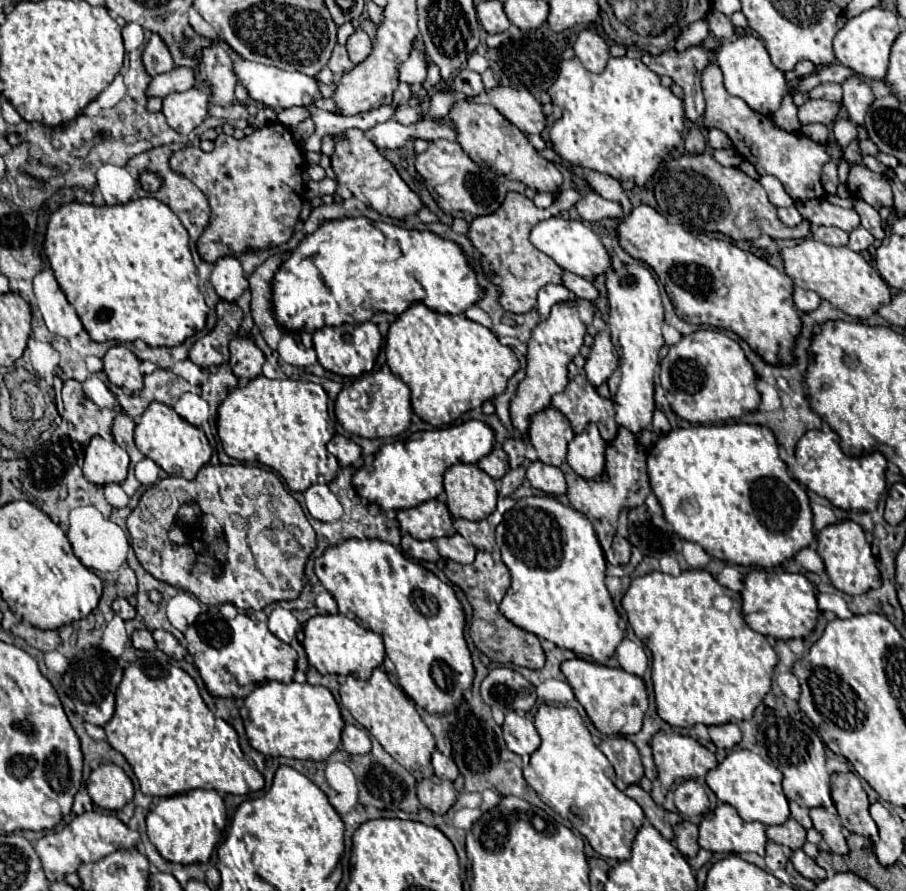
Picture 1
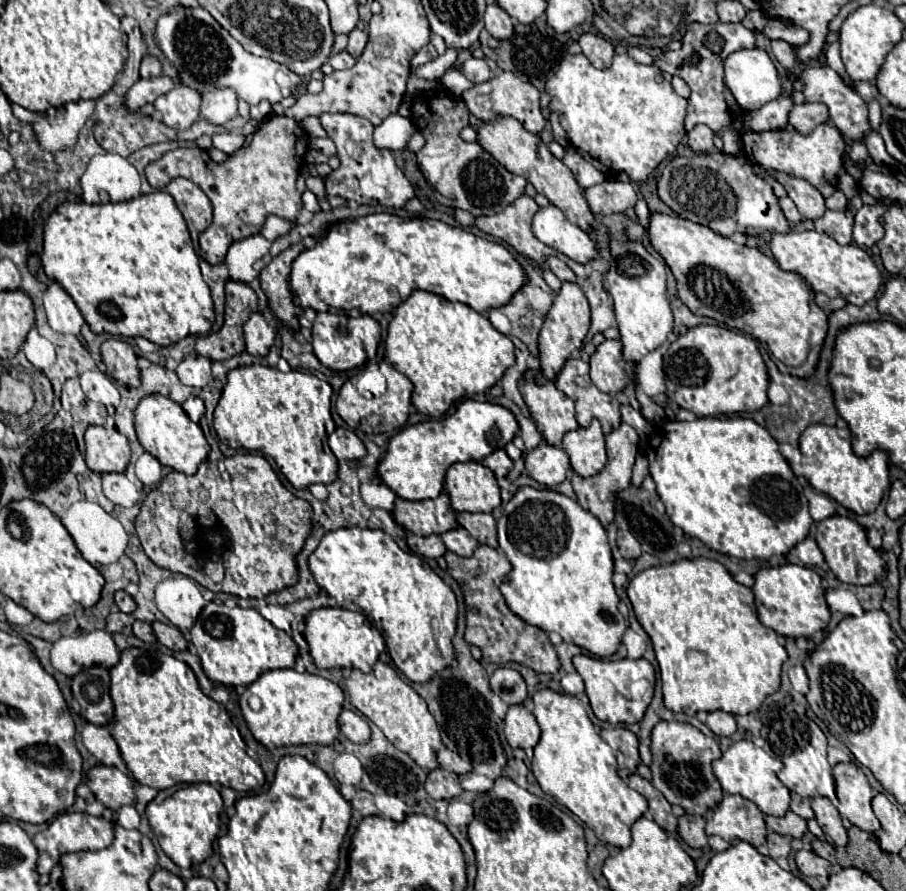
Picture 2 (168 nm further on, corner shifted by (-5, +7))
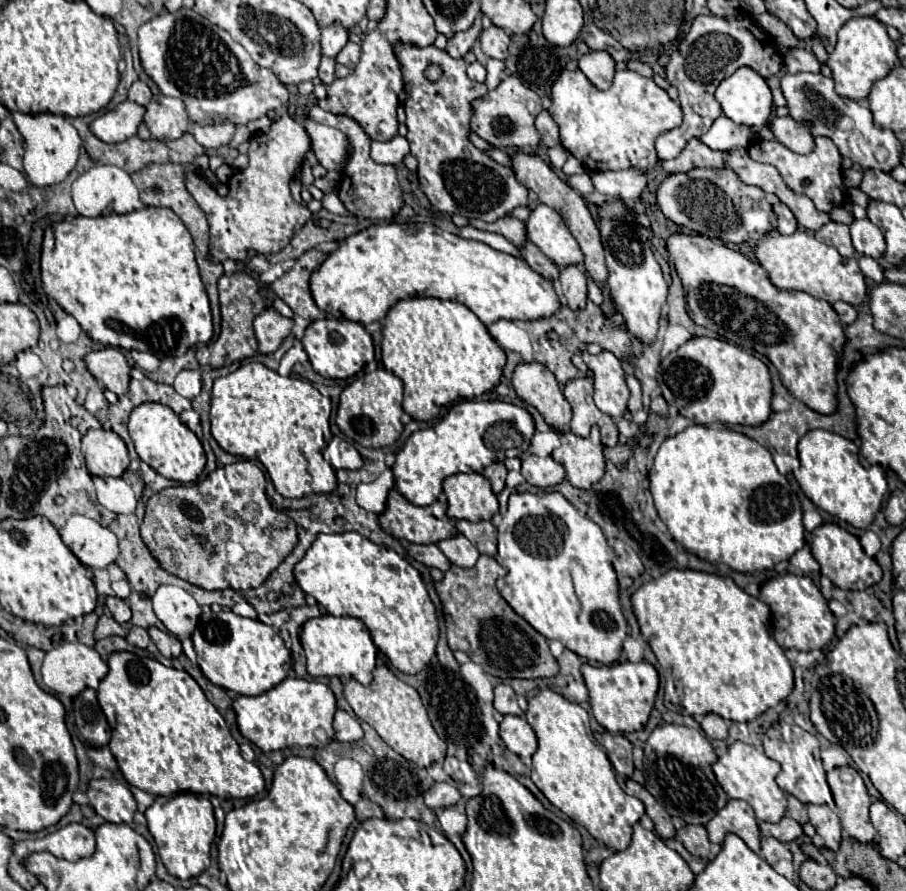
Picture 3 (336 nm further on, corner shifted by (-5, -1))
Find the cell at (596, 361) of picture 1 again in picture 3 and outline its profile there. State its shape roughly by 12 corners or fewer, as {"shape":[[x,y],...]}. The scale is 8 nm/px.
{"shape":[[584,351],[598,409],[620,419],[630,397],[622,361]]}

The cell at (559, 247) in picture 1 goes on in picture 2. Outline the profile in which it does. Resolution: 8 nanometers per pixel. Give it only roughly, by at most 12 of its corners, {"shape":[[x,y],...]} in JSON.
{"shape":[[554,205],[538,209],[532,231],[578,263],[598,255],[588,233]]}

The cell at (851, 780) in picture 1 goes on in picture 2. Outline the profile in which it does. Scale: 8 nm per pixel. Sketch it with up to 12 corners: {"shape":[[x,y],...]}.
{"shape":[[852,761],[834,767],[840,815],[862,831],[880,823],[874,793]]}

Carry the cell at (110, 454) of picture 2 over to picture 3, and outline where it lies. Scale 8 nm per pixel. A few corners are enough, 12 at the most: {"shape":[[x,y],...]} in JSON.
{"shape":[[90,429],[82,453],[96,477],[122,477],[128,449],[110,429]]}

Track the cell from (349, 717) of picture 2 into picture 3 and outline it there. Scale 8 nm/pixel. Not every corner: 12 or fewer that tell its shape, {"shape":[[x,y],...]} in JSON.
{"shape":[[336,711],[336,741],[360,741],[360,721]]}

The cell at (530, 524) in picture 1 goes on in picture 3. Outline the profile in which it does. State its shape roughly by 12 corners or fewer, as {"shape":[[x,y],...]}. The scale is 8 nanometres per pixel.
{"shape":[[512,493],[496,587],[546,639],[610,665],[628,625],[602,529]]}

